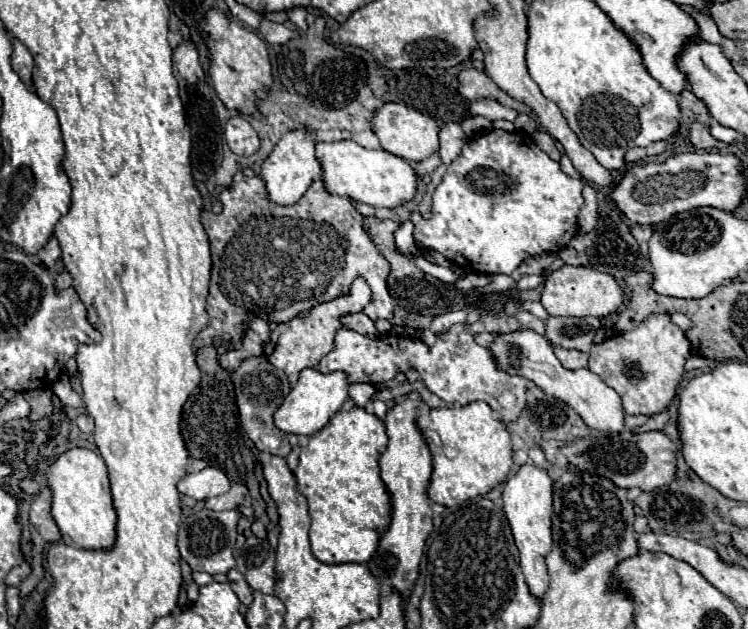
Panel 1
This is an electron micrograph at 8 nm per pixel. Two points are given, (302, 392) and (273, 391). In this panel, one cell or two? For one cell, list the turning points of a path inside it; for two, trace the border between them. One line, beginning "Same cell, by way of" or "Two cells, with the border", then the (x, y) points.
Two cells, with the border (286, 433), (277, 428), (277, 425), (274, 423), (274, 415), (281, 407), (287, 394), (292, 390), (292, 387)

